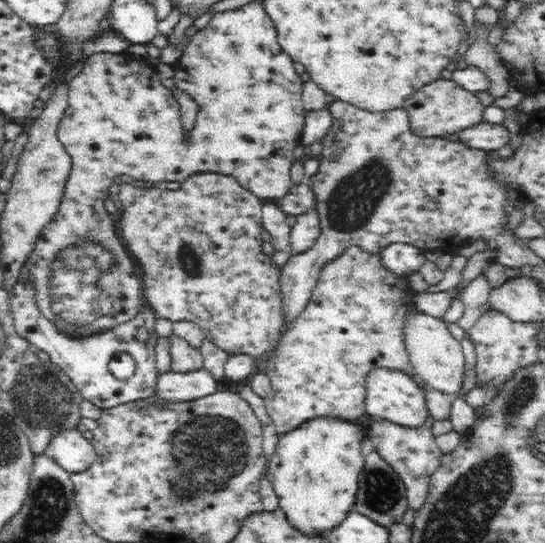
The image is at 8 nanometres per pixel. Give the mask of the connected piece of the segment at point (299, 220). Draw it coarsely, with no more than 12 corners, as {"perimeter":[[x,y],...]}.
{"perimeter":[[316,207],[296,217],[290,231],[293,255],[305,253],[321,235]]}

